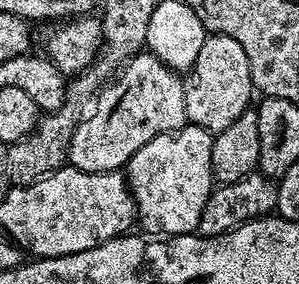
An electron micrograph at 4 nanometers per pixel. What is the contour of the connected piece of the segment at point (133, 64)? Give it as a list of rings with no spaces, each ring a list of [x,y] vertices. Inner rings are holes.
[[[143,50],[132,56],[95,97],[93,107],[84,115],[69,142],[67,158],[70,167],[82,172],[117,172],[126,169],[133,154],[145,142],[157,138],[157,134],[183,128],[187,123],[180,73]]]

